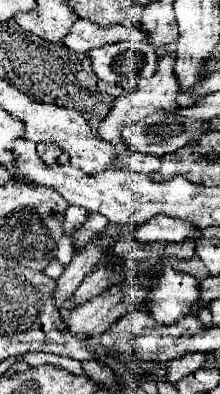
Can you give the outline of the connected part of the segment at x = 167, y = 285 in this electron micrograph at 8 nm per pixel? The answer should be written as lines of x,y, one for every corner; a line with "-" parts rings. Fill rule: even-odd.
166,265
160,271
156,289
150,293
150,301
138,303
136,307
148,305
148,311
158,323
172,325
178,319
192,315
198,303
200,303
200,281
188,273
176,271
170,265

